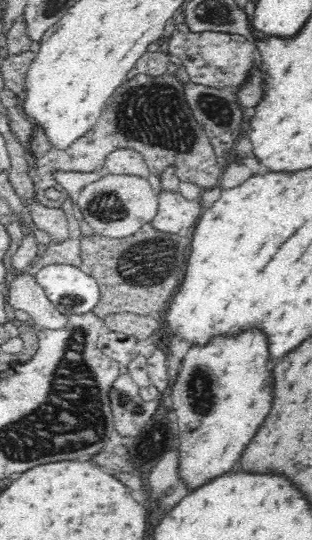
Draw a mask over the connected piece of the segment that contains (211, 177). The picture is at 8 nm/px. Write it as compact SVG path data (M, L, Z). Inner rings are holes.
M140 72L117 88L93 130L78 140L69 151L54 152L44 141L41 132L38 131L38 135L34 136L31 153L36 157L37 168L32 169L31 174L37 184L38 201L46 204L46 207L62 207L67 198L64 187L54 181L52 172L100 171L110 152L126 148L142 155L152 175L158 176L169 166L174 166L182 182L194 182L206 189L218 185L222 174L213 145L186 102L184 82L172 72L164 72L158 76ZM48 188L58 190L60 196L55 202L46 200L44 192Z

